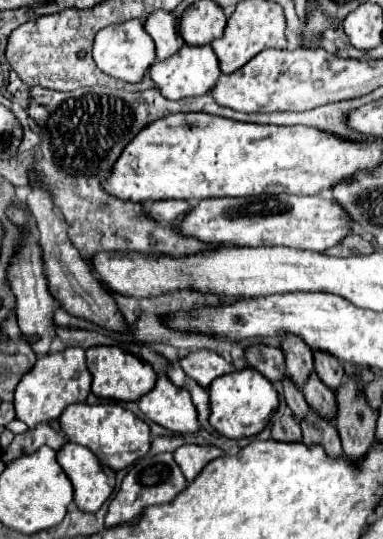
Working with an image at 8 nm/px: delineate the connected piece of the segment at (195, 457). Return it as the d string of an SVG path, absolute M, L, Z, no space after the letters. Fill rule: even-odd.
M183 445L183 447L179 447L173 455L175 455L175 461L177 461L177 465L181 467L185 479L191 483L191 481L199 475L199 471L201 471L209 461L221 457L223 451L217 449L217 447L213 447L213 449L203 449L201 445Z

